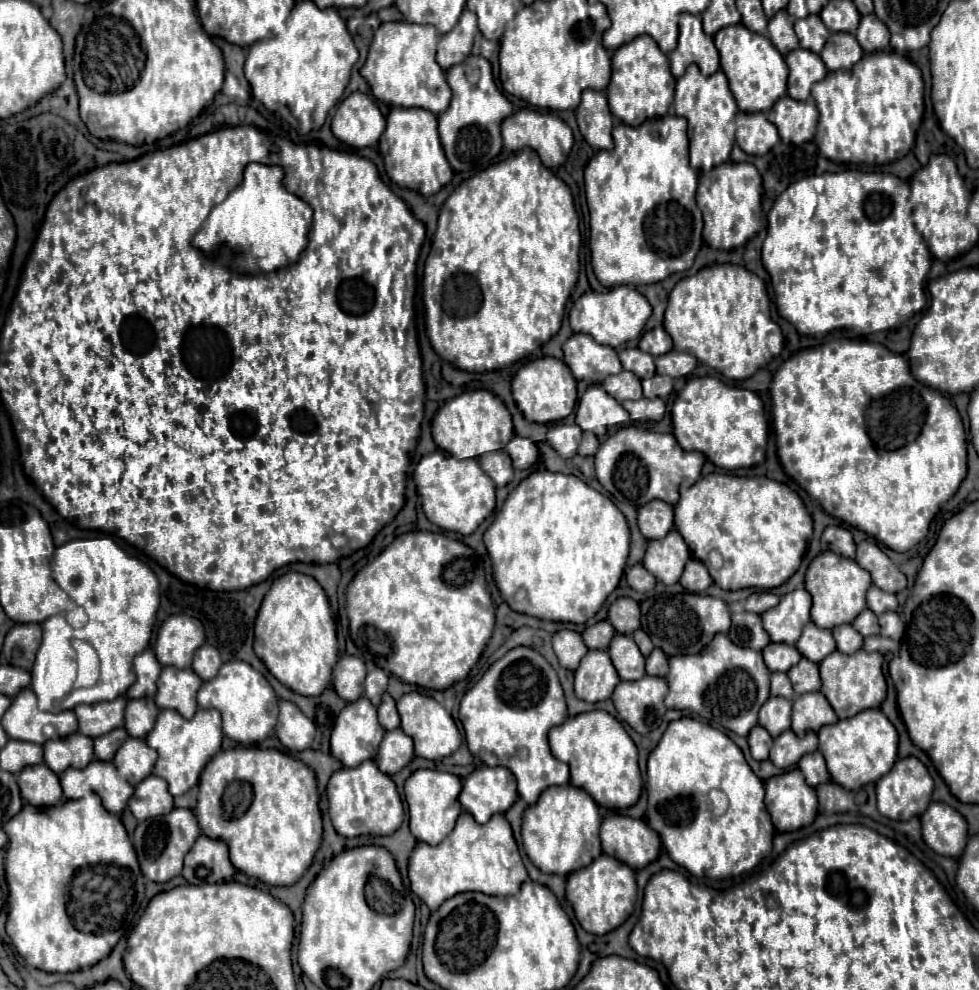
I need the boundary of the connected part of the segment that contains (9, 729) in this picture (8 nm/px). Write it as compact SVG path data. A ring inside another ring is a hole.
M26 688L12 700L6 718L2 718L2 726L6 726L6 734L10 734L10 738L44 744L46 740L74 734L78 730L78 720L74 718L72 710L58 714L38 710L36 694L32 688Z

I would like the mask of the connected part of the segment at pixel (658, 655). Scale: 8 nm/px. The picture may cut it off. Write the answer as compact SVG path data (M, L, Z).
M654 648L646 656L646 674L650 674L650 676L666 676L666 662L668 662L668 656L660 648Z

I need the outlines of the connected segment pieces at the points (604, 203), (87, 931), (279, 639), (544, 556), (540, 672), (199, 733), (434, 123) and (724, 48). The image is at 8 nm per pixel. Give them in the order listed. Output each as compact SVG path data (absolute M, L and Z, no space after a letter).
M662 116L640 126L618 124L612 130L614 148L600 150L584 170L586 200L590 208L592 266L604 286L654 284L674 272L688 270L702 246L702 212L696 204L698 172L688 162L686 118Z
M92 792L80 800L66 800L64 804L50 808L36 808L26 804L14 818L10 818L10 822L6 822L6 834L8 834L6 932L12 938L12 944L16 946L18 954L24 956L24 960L34 968L60 974L94 966L96 962L106 958L116 946L116 942L122 936L126 936L128 930L132 928L130 922L134 922L140 912L146 884L146 878L140 870L134 846L128 838L122 820L116 814L108 812L102 806L100 796Z
M286 572L274 580L268 594L262 600L262 606L254 624L254 652L266 664L266 668L276 676L278 682L292 688L302 696L318 696L330 684L332 668L338 662L338 642L336 642L336 624L330 612L328 598L322 586L308 574Z
M536 470L508 494L500 514L484 532L484 544L494 564L494 580L512 610L542 620L580 624L590 620L618 586L628 560L630 530L624 514L580 478Z
M516 646L526 650L508 650L500 660L496 660L486 674L476 682L462 698L460 702L460 720L466 730L466 742L470 752L480 758L486 766L504 766L512 770L512 774L518 780L518 794L524 802L534 802L538 798L538 790L542 786L554 786L554 782L568 782L568 766L564 762L558 762L548 744L548 730L550 726L556 726L558 722L564 722L566 712L566 700L564 692L558 680L556 670L550 666L548 660L544 660L536 650L528 646Z
M198 708L190 720L182 718L176 710L160 710L154 728L146 734L146 742L158 752L154 774L168 782L172 796L180 796L198 784L204 764L220 750L222 736L220 712L214 708Z
M392 108L388 114L386 130L380 138L380 154L384 158L386 174L404 188L416 190L424 196L436 194L454 176L448 164L440 138L438 138L438 118L424 108Z
M734 24L722 28L714 36L714 44L720 52L720 68L730 82L730 90L740 110L770 110L770 106L786 94L788 70L784 58L764 34L752 32L742 24Z

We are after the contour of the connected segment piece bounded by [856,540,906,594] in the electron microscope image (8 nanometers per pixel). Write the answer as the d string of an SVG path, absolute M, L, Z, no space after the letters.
M860 542L856 552L856 562L870 572L872 582L886 590L896 594L898 590L906 588L906 576L898 570L898 566L874 544L874 542Z

